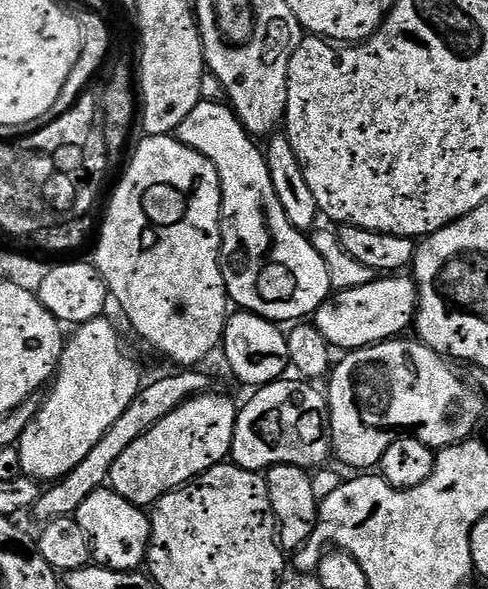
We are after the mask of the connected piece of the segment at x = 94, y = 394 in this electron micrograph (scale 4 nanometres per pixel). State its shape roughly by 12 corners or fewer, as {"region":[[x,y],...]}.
{"region":[[108,319],[67,338],[18,448],[55,483],[142,388]]}

